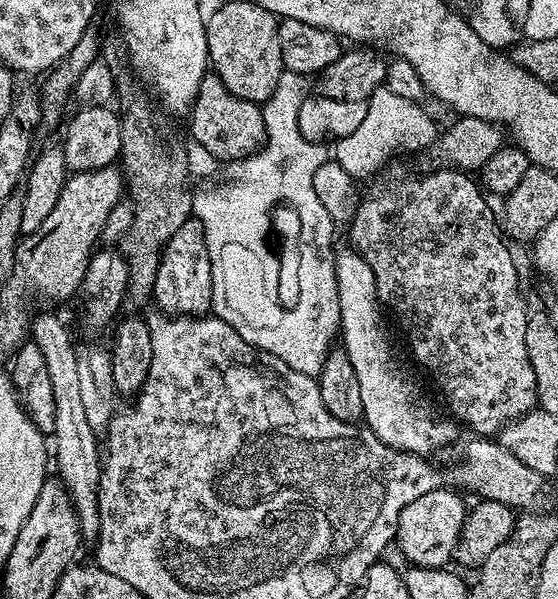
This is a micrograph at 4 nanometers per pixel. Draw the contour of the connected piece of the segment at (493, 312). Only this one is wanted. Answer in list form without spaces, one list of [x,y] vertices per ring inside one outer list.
[[[435,169],[428,175],[419,175],[416,179],[391,179],[388,183],[379,183],[371,191],[367,200],[360,202],[355,215],[349,224],[351,230],[350,246],[369,265],[373,271],[373,281],[379,294],[379,302],[388,312],[395,314],[401,330],[407,334],[407,343],[411,346],[411,355],[431,374],[433,382],[439,386],[441,394],[447,398],[447,407],[464,423],[465,426],[479,437],[495,437],[507,425],[516,419],[536,410],[535,378],[533,365],[529,365],[529,353],[525,349],[525,325],[529,314],[529,306],[519,292],[519,271],[515,268],[515,259],[511,256],[508,240],[501,230],[500,220],[491,212],[487,204],[488,196],[475,183],[470,174],[458,169]]]

